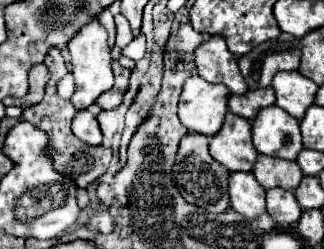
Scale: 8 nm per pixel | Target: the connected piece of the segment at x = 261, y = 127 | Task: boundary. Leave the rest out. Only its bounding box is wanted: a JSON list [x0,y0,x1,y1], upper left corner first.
[252,107,302,161]

